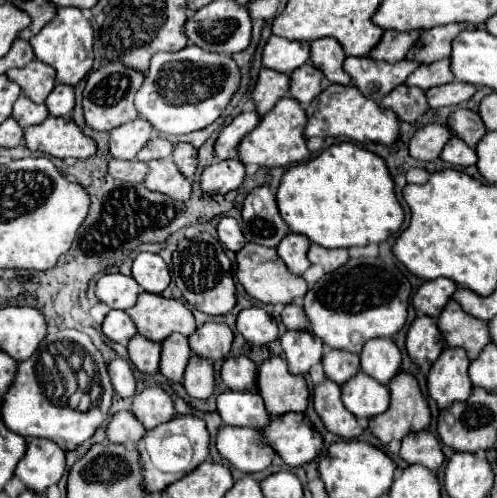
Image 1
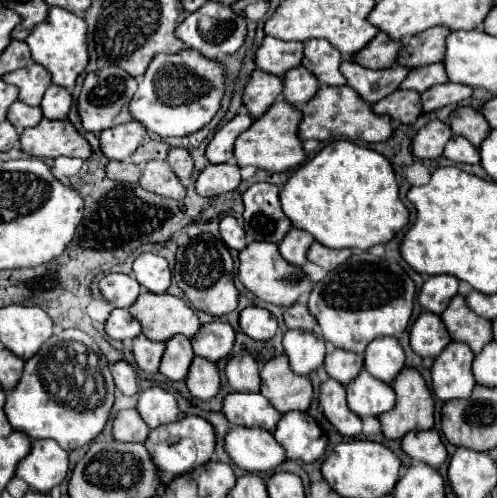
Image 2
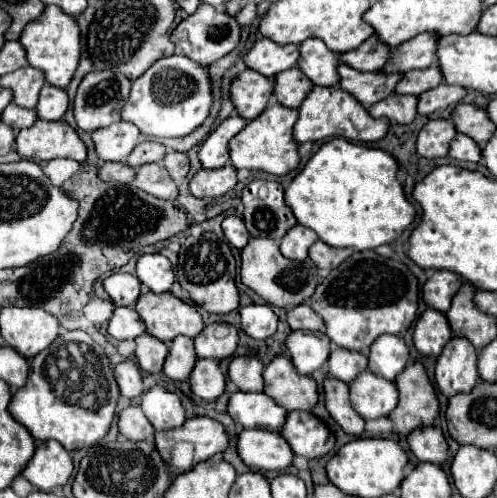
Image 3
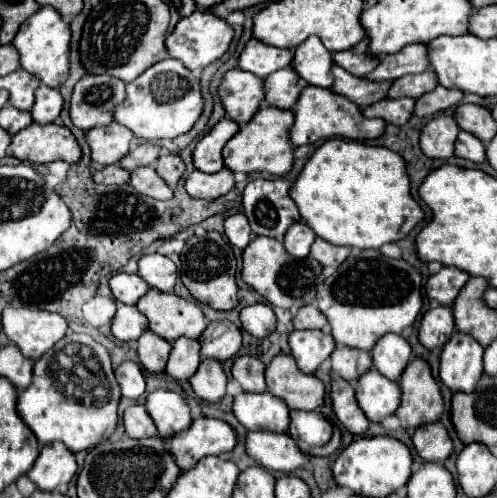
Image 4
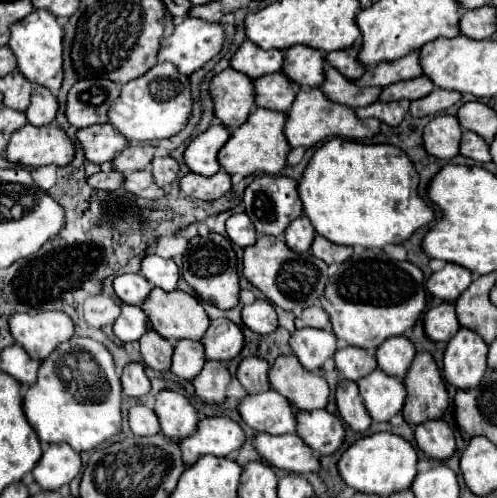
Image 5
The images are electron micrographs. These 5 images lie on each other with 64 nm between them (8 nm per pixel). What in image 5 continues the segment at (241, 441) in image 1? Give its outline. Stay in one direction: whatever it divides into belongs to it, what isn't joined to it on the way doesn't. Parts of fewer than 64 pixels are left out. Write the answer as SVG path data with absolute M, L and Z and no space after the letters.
M256 434L254 448L270 466L288 470L294 474L320 472L320 458L312 452L308 444L298 434Z

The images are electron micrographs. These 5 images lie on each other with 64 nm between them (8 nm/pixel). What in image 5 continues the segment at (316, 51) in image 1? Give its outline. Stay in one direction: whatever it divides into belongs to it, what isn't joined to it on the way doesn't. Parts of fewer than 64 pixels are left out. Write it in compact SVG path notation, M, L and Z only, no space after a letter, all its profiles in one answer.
M302 44L292 46L284 52L282 74L302 88L316 88L324 80L324 54Z

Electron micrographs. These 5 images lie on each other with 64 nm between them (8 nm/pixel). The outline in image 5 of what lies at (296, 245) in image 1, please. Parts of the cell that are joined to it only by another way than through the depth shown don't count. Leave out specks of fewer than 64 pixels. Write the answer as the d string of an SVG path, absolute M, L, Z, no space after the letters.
M300 216L298 220L292 220L292 224L286 228L284 236L286 236L288 248L292 248L294 252L306 252L316 236L316 230L306 216Z

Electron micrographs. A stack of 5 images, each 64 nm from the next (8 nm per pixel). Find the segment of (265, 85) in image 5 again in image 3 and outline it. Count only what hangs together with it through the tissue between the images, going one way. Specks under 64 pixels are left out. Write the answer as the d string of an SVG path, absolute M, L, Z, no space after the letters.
M298 68L284 70L274 76L274 98L286 108L298 108L304 100L304 94L308 94L312 86L314 84L308 84Z

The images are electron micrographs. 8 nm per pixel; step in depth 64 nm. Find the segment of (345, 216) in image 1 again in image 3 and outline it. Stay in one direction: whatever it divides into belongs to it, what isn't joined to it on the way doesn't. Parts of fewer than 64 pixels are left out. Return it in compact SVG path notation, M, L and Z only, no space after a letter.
M332 138L332 140L324 142L324 144L318 148L318 152L306 162L306 166L302 168L302 172L300 172L300 174L292 180L292 184L286 188L286 204L294 210L296 220L298 220L302 226L312 228L312 230L318 234L318 238L324 240L326 244L332 244L332 246L336 246L336 248L356 248L356 250L378 248L378 246L382 246L382 244L390 244L390 242L394 242L394 240L396 240L396 238L398 238L398 236L400 236L400 234L414 222L414 218L416 218L416 208L414 208L414 204L410 204L410 202L406 200L406 196L404 196L404 188L402 188L402 184L400 184L398 178L396 178L398 170L400 170L400 166L398 166L396 158L390 156L386 150L380 150L380 148L368 148L368 146L362 146L362 144L352 144L352 142L344 140L344 138Z

